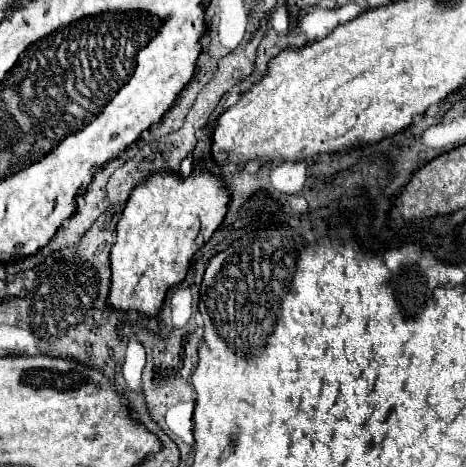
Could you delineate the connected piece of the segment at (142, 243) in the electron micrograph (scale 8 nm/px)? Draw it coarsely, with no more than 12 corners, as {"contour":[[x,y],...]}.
{"contour":[[219,176],[139,184],[111,248],[113,312],[159,316],[227,212]]}

